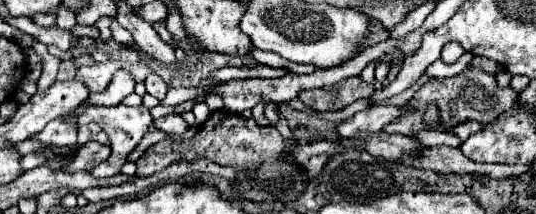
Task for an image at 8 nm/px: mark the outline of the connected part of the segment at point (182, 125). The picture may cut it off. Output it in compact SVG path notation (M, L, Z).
M170 113L166 117L160 117L156 119L156 127L164 133L170 133L170 135L182 135L188 131L188 123L182 119L182 115L176 115L176 113Z

